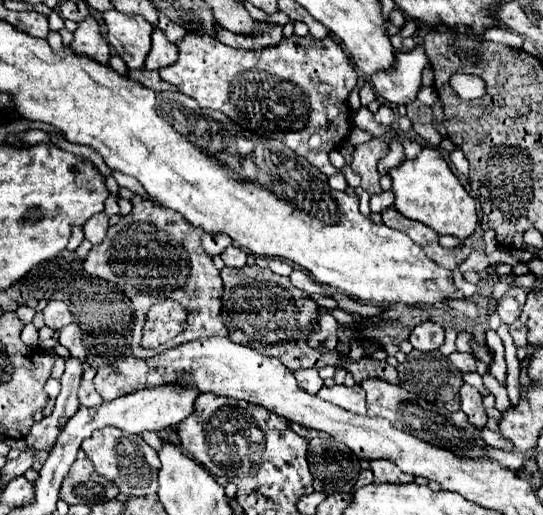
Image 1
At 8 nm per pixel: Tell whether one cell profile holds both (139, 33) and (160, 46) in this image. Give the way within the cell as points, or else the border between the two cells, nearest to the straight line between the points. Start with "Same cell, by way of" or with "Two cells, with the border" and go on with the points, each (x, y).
Two cells, with the border (144, 67), (147, 54), (151, 49), (151, 34), (153, 33), (154, 25)

